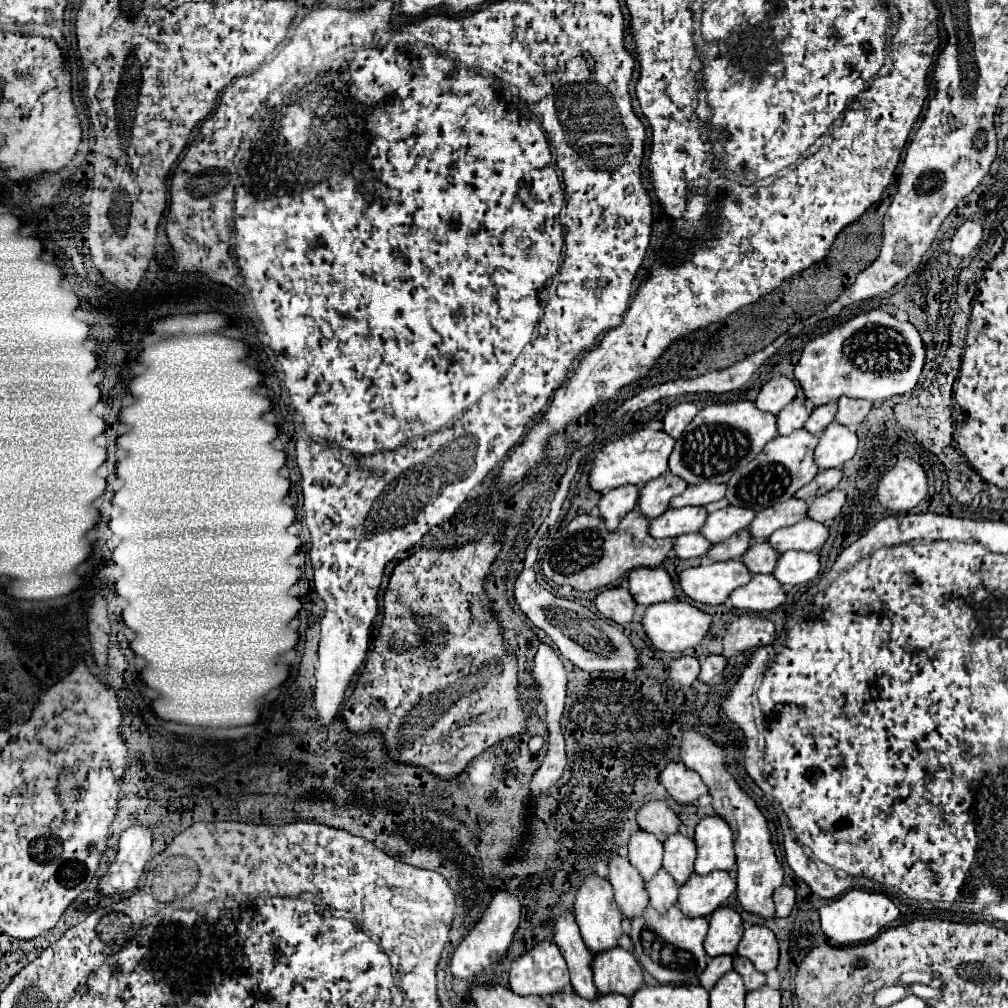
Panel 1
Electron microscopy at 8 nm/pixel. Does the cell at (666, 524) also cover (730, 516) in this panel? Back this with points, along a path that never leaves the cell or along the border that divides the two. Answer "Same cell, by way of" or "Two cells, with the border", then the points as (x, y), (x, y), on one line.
Two cells, with the border (699, 533), (700, 528), (704, 525), (704, 522), (707, 522), (707, 517), (709, 513)

